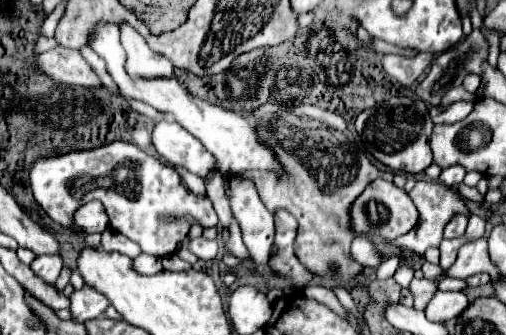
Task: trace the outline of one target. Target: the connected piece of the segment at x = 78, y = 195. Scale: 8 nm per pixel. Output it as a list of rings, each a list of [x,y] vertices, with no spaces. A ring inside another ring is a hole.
[[[123,141],[91,151],[71,151],[61,157],[37,159],[31,167],[31,189],[43,211],[65,229],[73,227],[73,213],[81,205],[91,199],[101,201],[109,217],[109,227],[135,241],[141,247],[141,253],[155,257],[167,257],[177,251],[183,235],[191,229],[191,223],[185,219],[187,215],[199,221],[205,229],[217,227],[219,223],[209,197],[193,195],[173,167]],[[121,167],[129,167],[127,181],[123,181],[123,175],[117,177],[117,169]],[[159,215],[171,215],[177,221],[175,225],[159,225]]]

